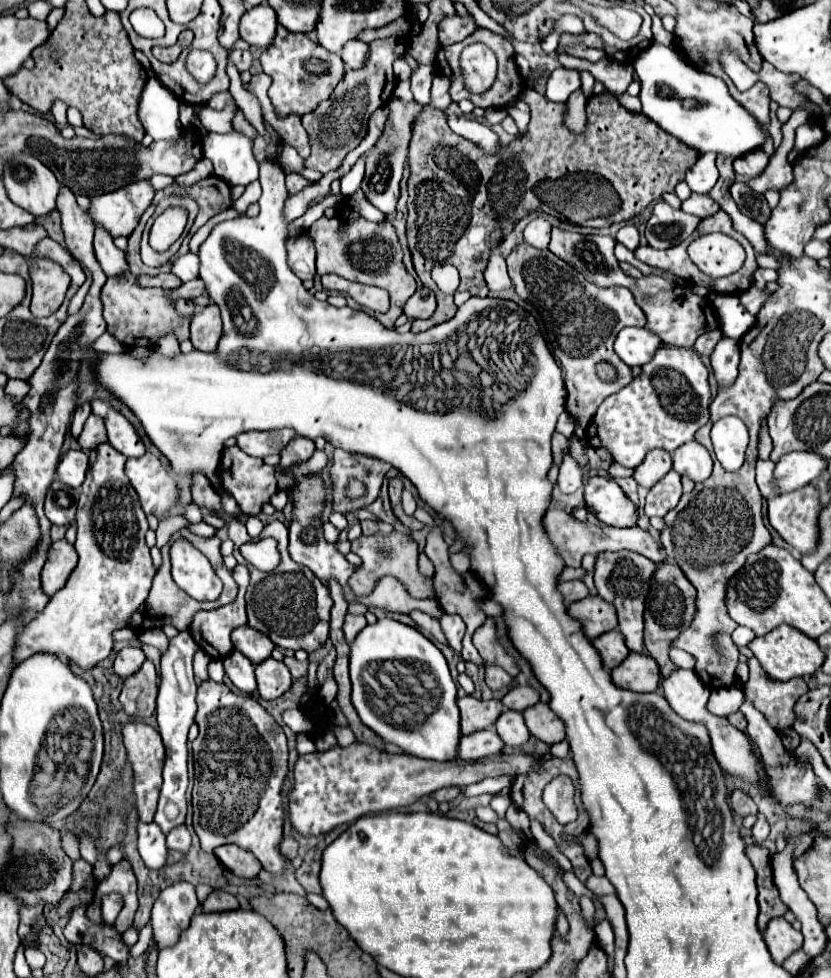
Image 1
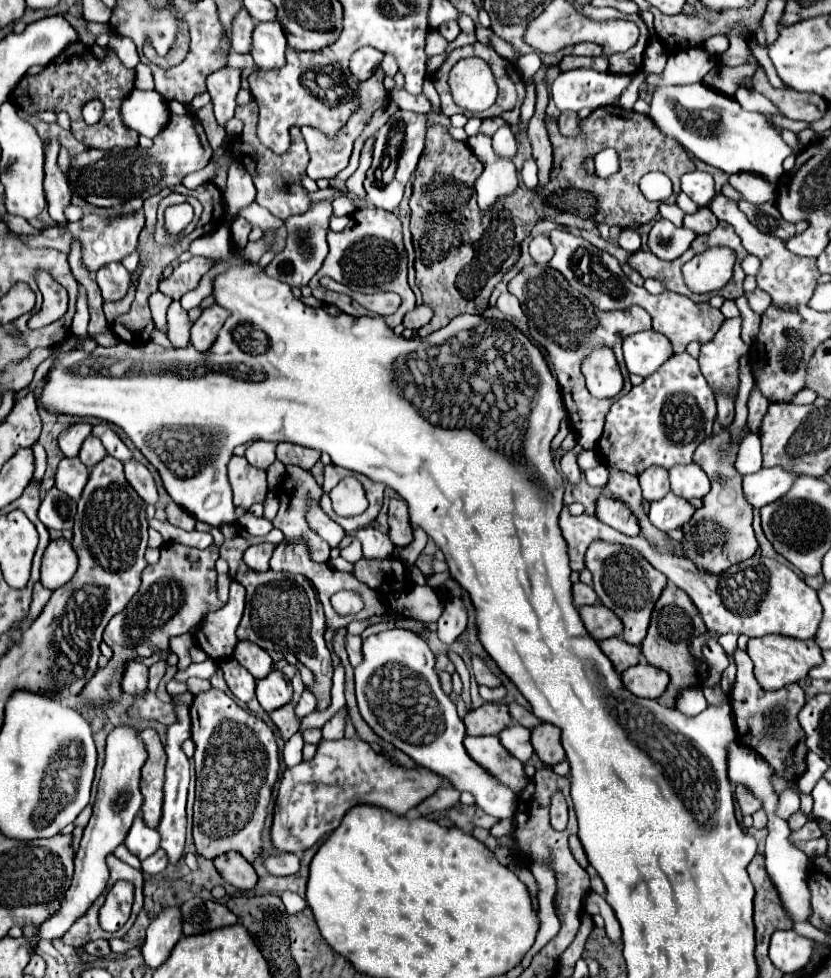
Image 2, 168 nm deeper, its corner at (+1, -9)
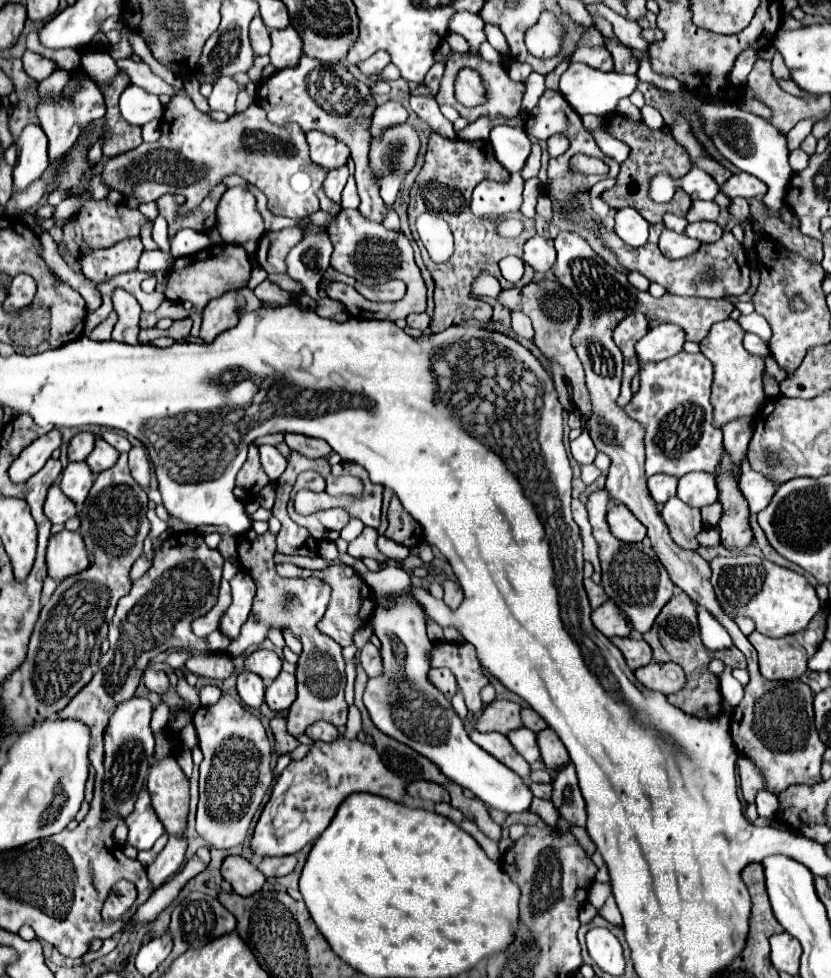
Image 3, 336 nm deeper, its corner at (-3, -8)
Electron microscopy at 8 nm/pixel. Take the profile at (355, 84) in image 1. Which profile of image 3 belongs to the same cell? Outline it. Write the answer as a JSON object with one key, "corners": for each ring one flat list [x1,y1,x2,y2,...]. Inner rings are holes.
{"corners":[[318,130,306,132,306,138,310,144,310,156,318,166,332,170,332,168,340,168,348,162,350,150,338,138,332,138]]}

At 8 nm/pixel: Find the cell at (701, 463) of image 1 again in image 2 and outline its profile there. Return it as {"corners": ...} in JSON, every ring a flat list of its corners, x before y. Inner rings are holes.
{"corners":[[696,463,672,467,668,473,670,473,672,491,684,499,692,499,692,497,702,499,710,491,710,481]]}

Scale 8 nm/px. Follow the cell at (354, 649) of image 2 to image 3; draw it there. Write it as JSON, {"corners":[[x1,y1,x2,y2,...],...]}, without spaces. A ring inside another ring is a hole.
{"corners":[[366,644,362,650,360,650,360,664,362,668,366,670,366,674,372,678,372,676,380,676,380,670,382,670,382,662,380,662,380,650,374,646,374,644]]}

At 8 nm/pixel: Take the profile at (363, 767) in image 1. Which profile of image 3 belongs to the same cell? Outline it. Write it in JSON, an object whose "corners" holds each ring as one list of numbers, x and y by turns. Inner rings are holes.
{"corners":[[340,736,334,742,316,742,308,756,290,762,274,784,272,796,264,806,254,828,250,848,256,856,288,856,314,842,334,818,342,800,354,792,370,792,394,802,404,796,404,782,380,760,374,746]]}

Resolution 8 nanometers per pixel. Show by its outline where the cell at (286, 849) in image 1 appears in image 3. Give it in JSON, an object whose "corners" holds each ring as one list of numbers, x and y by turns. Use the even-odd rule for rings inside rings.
{"corners":[[280,856,280,858,264,858,258,864,258,870,264,876,286,876,294,870,296,856]]}

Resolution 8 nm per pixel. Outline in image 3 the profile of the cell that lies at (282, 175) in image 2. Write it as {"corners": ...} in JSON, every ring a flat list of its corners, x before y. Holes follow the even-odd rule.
{"corners":[[176,94,166,106,158,142,140,144,126,154,110,158,102,166,100,178,112,190,120,190,126,198,136,196,142,202,158,200,164,194,182,194,190,210,230,174,238,174,262,190,272,214,300,220,318,212,316,192,322,188,328,170,310,160,308,142,300,126,296,130,272,126,258,104,250,104,226,122,216,122,200,112,188,94]]}

